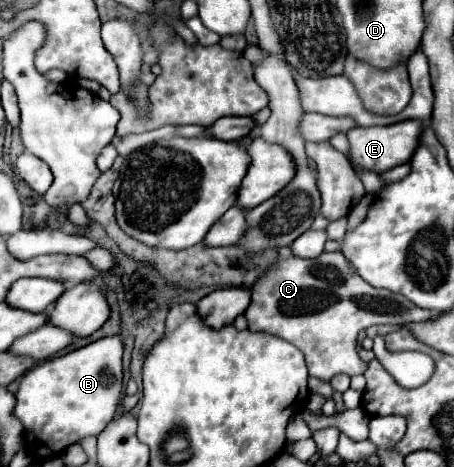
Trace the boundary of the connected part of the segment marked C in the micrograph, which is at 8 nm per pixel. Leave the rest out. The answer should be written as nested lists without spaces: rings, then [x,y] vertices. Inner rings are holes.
[[[290,247],[278,249],[278,265],[266,273],[252,289],[252,301],[246,309],[248,329],[256,333],[270,333],[296,345],[308,365],[308,373],[322,381],[330,381],[338,373],[360,375],[366,363],[356,353],[358,335],[372,325],[408,325],[432,319],[432,311],[422,309],[386,289],[376,289],[366,283],[346,257],[336,253],[322,253],[316,259],[300,259],[290,253]]]

